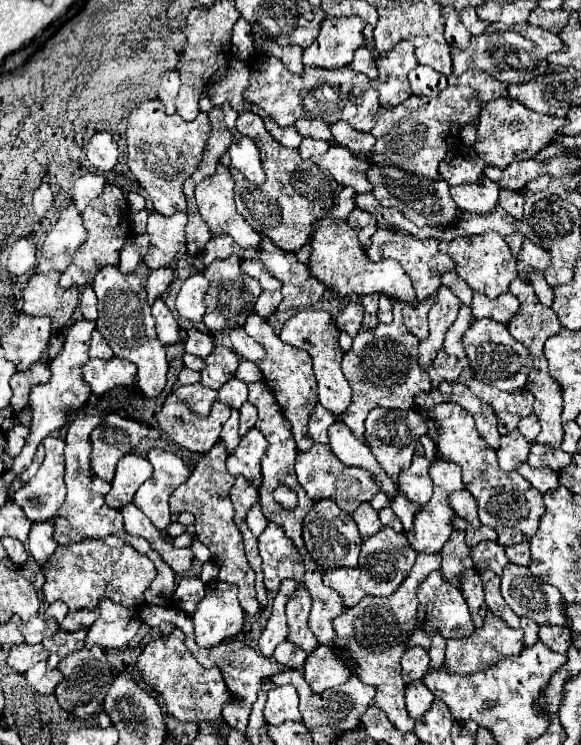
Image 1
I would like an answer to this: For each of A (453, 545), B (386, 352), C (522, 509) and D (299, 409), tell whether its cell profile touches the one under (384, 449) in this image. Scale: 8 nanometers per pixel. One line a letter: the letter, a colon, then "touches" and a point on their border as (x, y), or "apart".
A: apart
B: touches (383, 407)
C: touches (423, 420)
D: apart

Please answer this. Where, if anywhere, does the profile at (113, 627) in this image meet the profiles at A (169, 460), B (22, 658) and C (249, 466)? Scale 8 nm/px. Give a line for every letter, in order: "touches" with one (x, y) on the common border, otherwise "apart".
A: apart
B: apart
C: apart

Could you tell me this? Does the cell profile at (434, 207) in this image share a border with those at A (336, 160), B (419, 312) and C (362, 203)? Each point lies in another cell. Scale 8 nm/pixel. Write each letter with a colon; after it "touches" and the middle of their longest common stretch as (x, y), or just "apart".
A: touches (368, 178)
B: apart
C: touches (375, 197)

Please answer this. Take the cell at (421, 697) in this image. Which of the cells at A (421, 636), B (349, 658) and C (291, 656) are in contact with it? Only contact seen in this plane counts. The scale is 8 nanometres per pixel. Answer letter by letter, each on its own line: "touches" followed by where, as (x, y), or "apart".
A: apart
B: touches (406, 705)
C: apart

